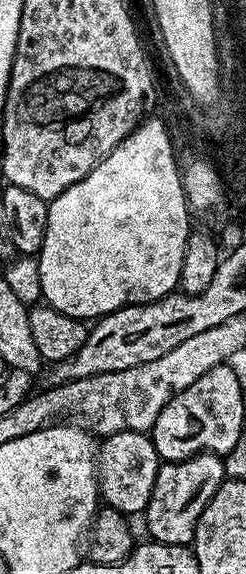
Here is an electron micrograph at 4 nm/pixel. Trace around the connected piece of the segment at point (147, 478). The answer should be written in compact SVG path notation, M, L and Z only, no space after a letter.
M117 432L105 437L96 458L98 487L105 507L127 514L145 513L156 486L156 474L160 467L158 451L153 439L144 432Z

